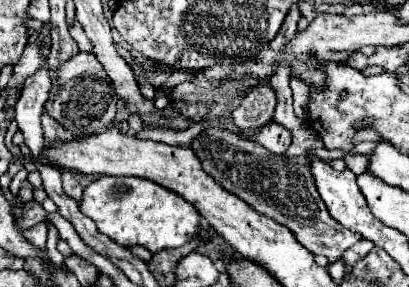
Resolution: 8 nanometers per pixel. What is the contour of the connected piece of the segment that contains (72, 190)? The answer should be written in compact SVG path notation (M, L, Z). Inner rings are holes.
M60 168L60 172L62 172L62 180L64 180L64 192L66 192L70 198L74 198L76 202L80 202L80 198L82 198L82 186L72 178L74 172L64 170L64 168Z

